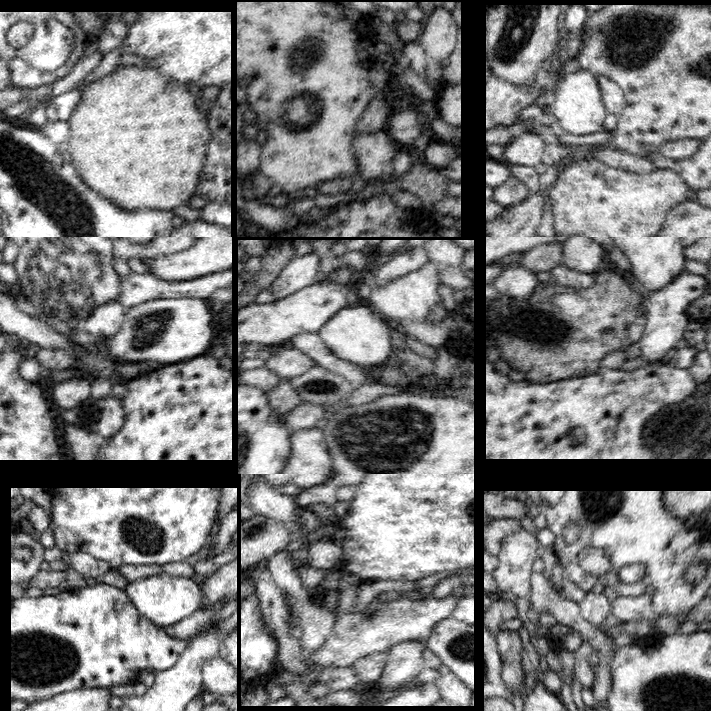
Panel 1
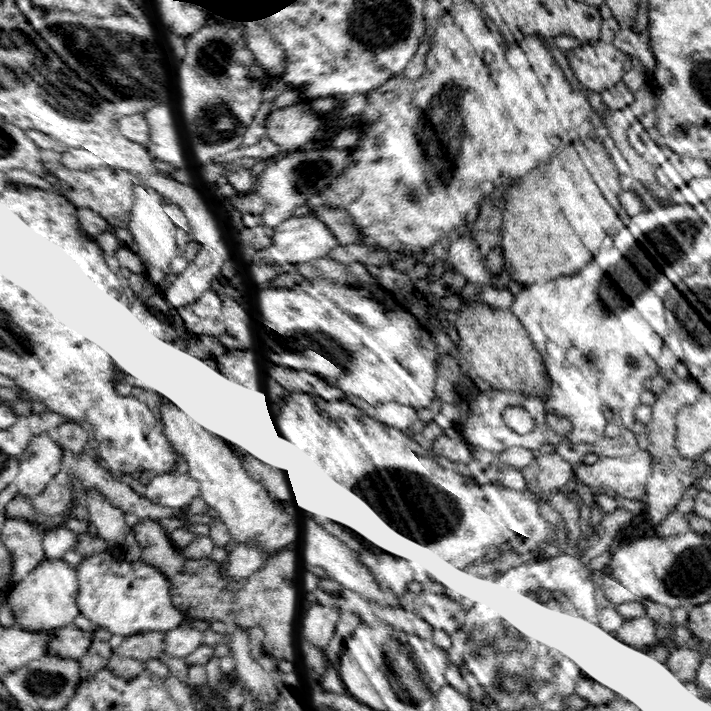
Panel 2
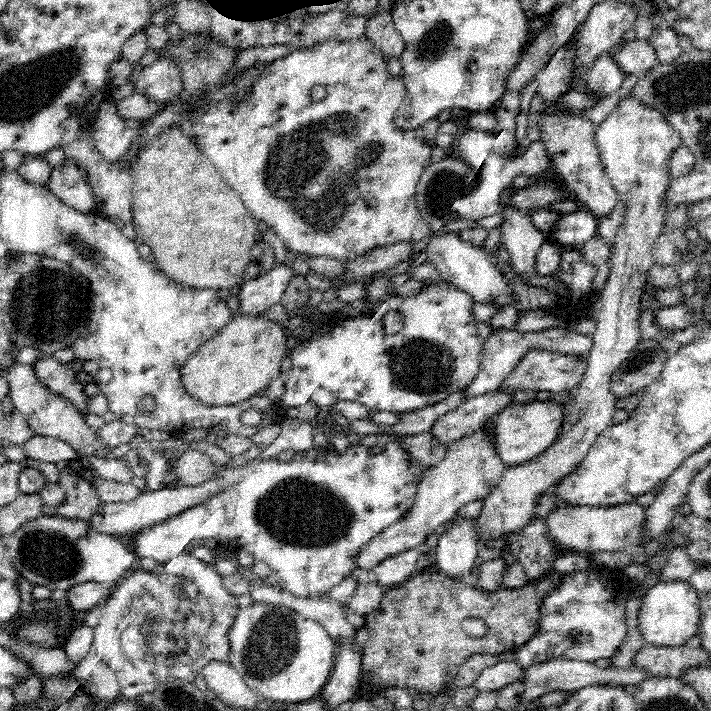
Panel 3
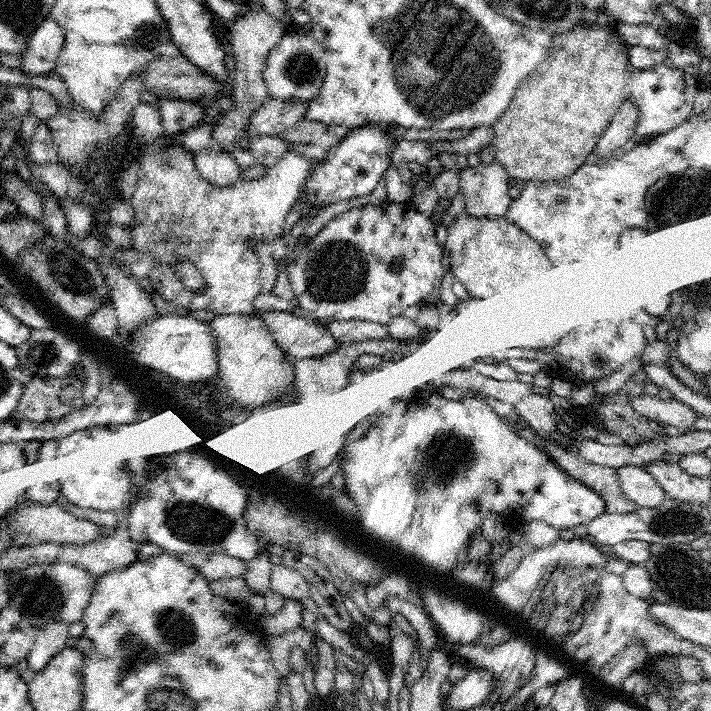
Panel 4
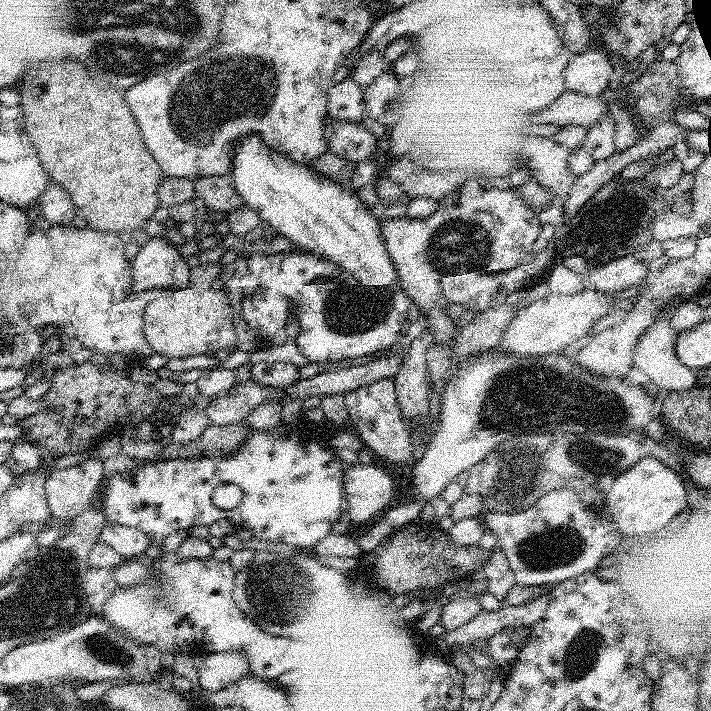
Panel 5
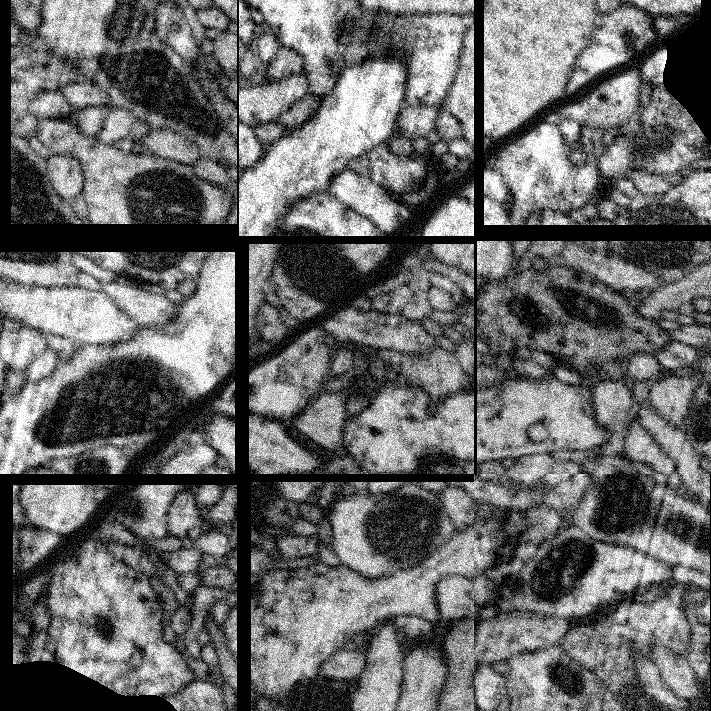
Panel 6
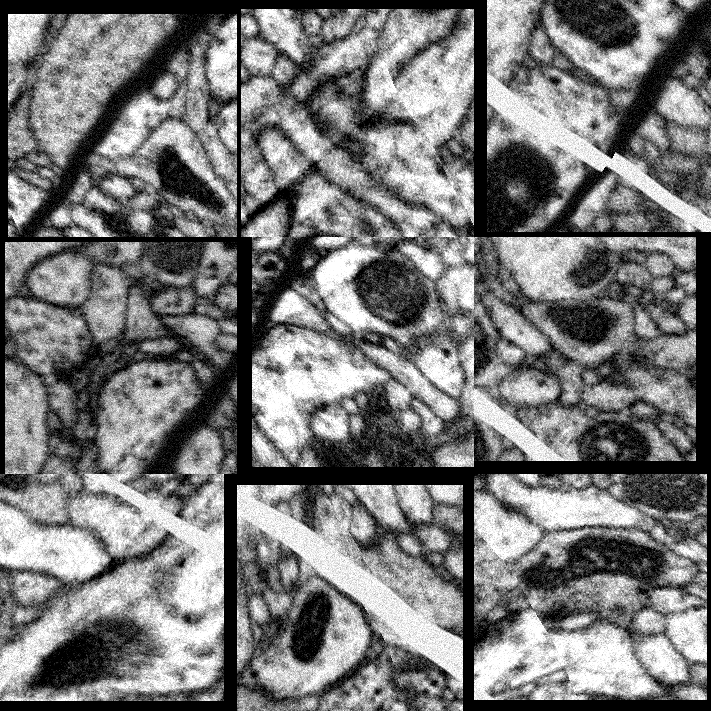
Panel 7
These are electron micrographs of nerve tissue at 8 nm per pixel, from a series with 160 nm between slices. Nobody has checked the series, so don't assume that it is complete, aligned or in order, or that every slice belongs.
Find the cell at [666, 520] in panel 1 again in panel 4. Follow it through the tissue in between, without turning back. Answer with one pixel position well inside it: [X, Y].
[577, 217]

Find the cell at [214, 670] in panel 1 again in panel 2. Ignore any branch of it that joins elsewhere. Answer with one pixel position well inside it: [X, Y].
[178, 490]

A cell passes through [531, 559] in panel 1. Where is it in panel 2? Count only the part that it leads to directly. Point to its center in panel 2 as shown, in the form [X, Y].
[670, 476]

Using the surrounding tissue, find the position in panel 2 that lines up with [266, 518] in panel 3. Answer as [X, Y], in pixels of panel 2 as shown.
[448, 526]

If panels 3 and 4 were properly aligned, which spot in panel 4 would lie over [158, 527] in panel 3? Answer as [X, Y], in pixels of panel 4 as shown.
[573, 482]

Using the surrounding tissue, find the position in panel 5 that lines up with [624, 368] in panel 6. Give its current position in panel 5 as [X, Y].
[38, 457]

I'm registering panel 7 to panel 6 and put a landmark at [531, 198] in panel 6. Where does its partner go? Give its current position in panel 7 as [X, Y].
[529, 487]

